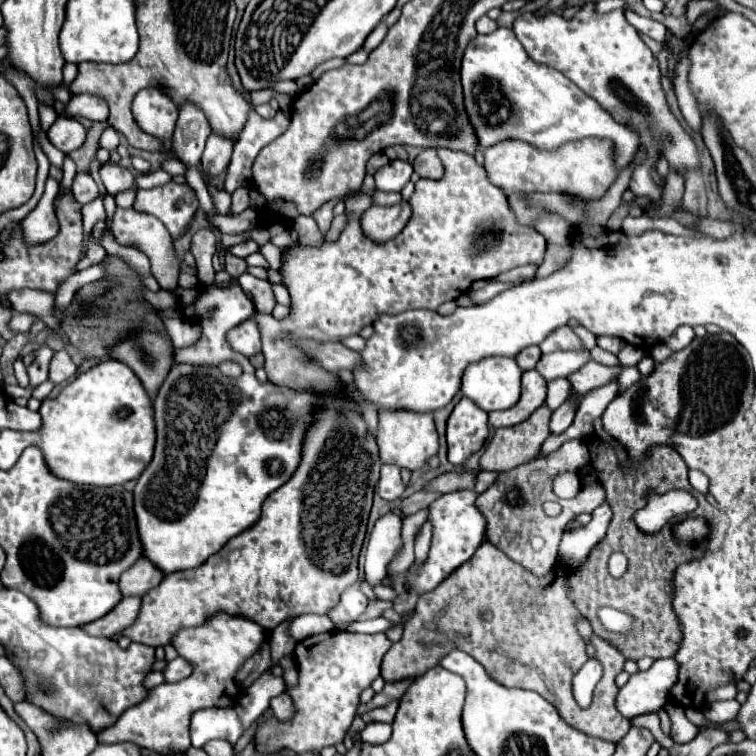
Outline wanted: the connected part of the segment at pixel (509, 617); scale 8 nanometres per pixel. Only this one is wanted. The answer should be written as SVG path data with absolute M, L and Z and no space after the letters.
M484 541L478 551L458 567L458 571L452 571L434 591L420 595L414 615L404 625L402 639L384 655L382 677L386 681L418 677L426 673L426 669L438 665L452 647L460 647L482 663L494 681L506 687L536 691L552 703L558 713L572 723L572 727L618 743L630 729L630 721L616 709L618 687L614 683L616 675L624 669L626 657L596 633L590 641L596 649L594 659L604 667L604 675L596 685L594 701L588 709L582 709L574 697L570 697L570 681L590 655L586 653L586 643L576 629L576 619L580 619L582 613L568 597L566 579L554 579L554 573L574 575L582 569L582 563L584 559L572 565L558 561L550 573L536 577L522 565L514 563L490 541Z

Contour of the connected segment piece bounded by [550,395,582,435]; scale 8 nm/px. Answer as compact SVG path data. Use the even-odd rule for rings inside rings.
M574 395L574 397L566 399L566 401L554 411L552 421L550 421L552 435L560 435L560 433L564 433L564 431L572 425L574 415L576 415L576 411L578 411L578 407L580 407L580 401L582 401L582 397L580 397L580 395Z

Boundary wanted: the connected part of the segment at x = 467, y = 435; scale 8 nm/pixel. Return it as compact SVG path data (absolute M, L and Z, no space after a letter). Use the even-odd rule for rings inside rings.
M462 397L448 419L448 461L452 465L462 465L484 445L488 433L488 413L468 397Z

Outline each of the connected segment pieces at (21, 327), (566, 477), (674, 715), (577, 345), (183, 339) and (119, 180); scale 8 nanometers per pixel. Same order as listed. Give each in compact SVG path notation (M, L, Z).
M13 313L12 318L9 322L10 327L14 329L15 323L15 332L23 333L30 329L37 317L28 313Z
M561 473L553 480L553 492L561 499L574 498L580 491L578 473Z
M667 703L664 707L671 720L672 741L674 743L686 743L698 733L698 727L694 727L694 723L686 718L685 709L674 707L674 705Z
M558 327L540 343L540 349L542 353L552 353L558 349L584 349L584 347L570 327Z
M164 319L162 321L174 347L188 347L188 345L194 345L196 339L200 337L202 329L194 323L186 323L184 319Z
M104 165L100 167L100 177L102 177L102 183L106 187L106 191L110 195L118 195L122 191L128 191L128 189L136 189L136 183L134 183L134 175L120 167L120 165Z

